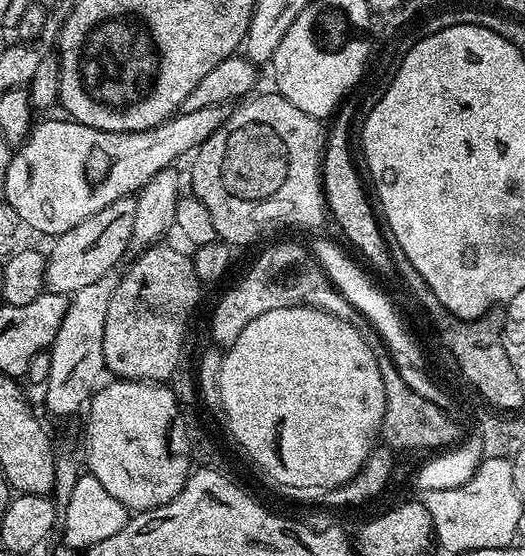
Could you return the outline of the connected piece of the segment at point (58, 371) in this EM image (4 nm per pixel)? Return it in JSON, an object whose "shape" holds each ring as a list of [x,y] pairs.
{"shape":[[[118,270],[108,271],[94,284],[77,290],[70,298],[63,324],[60,325],[48,352],[50,367],[48,377],[43,384],[45,405],[48,411],[57,417],[67,417],[75,414],[80,408],[82,410],[106,382],[103,332],[108,306],[120,280],[121,274]]]}

